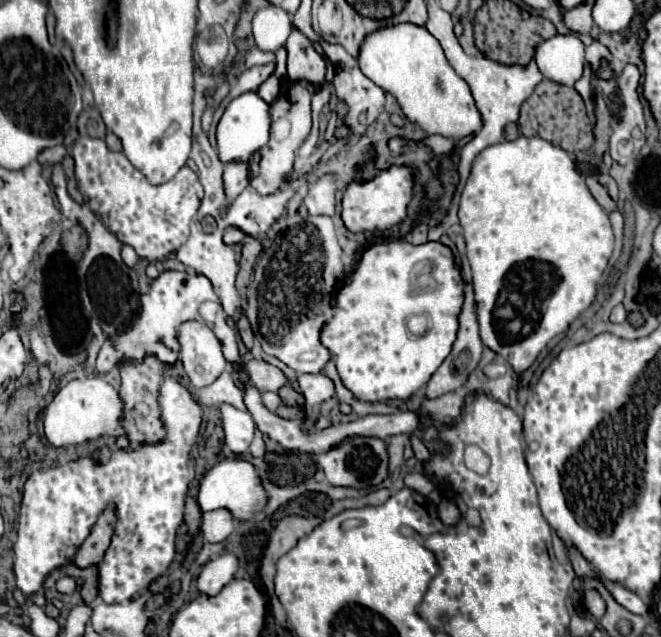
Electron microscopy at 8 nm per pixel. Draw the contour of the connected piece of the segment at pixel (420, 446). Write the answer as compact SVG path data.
M412 435L412 447L414 447L416 459L418 459L422 465L426 465L426 463L430 461L430 453L428 453L428 449L424 447L424 443L422 443L416 435Z

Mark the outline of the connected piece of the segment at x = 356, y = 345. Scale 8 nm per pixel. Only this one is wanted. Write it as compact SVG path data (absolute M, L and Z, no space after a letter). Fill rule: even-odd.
M386 241L368 247L360 261L356 263L352 275L340 287L336 297L336 313L332 321L324 327L322 343L330 349L336 359L338 373L344 385L364 401L388 401L388 399L408 399L422 391L422 385L432 377L432 373L440 367L446 355L452 349L458 331L458 313L464 299L464 281L460 271L454 267L452 253L442 243L424 243L412 245L408 241ZM418 263L430 263L430 279L432 285L420 285L416 275ZM414 313L424 313L430 317L430 329L424 337L412 337L406 329L406 317Z

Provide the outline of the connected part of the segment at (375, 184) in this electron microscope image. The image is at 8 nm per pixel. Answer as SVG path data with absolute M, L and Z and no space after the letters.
M392 165L382 169L374 179L364 181L360 177L346 185L342 195L342 221L350 233L360 231L386 231L406 219L406 209L414 195L416 169L410 165Z

